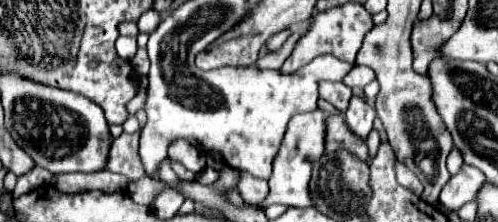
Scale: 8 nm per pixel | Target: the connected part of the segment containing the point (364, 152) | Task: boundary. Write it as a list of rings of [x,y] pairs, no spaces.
[[[330,114],[330,118],[326,118],[326,150],[336,150],[336,148],[348,148],[350,152],[358,154],[362,160],[368,160],[368,144],[366,140],[360,140],[344,122],[344,118],[340,114]]]

